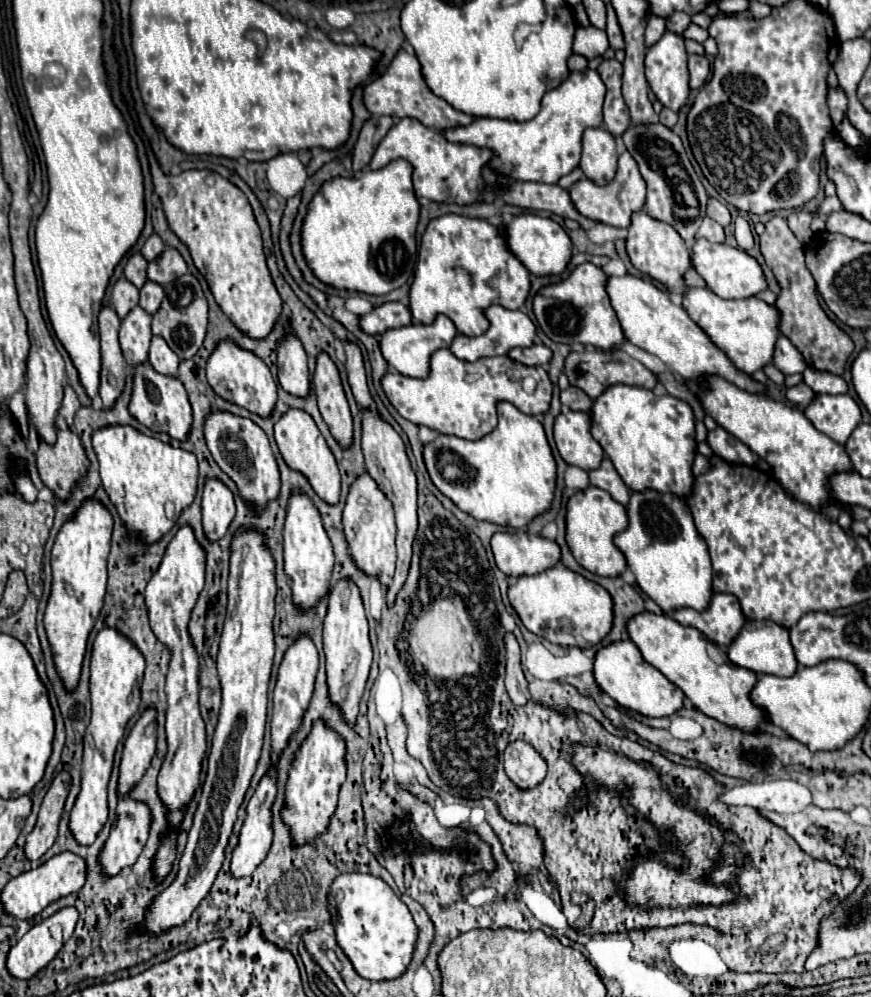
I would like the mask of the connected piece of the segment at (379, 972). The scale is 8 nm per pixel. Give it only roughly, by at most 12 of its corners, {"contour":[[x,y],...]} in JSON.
{"contour":[[376,876],[330,886],[338,946],[366,980],[398,978],[418,928]]}

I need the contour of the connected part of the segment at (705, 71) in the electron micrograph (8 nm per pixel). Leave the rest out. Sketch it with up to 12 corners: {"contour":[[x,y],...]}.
{"contour":[[688,56],[690,88],[706,84],[710,64],[706,56]]}

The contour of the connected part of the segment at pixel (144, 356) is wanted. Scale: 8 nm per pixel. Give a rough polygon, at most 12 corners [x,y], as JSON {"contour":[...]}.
{"contour":[[134,308],[120,328],[120,348],[134,370],[148,362],[152,316]]}

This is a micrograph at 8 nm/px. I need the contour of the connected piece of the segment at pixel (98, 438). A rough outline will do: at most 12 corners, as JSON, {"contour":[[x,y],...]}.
{"contour":[[130,426],[94,432],[104,490],[150,546],[196,498],[196,456]]}

